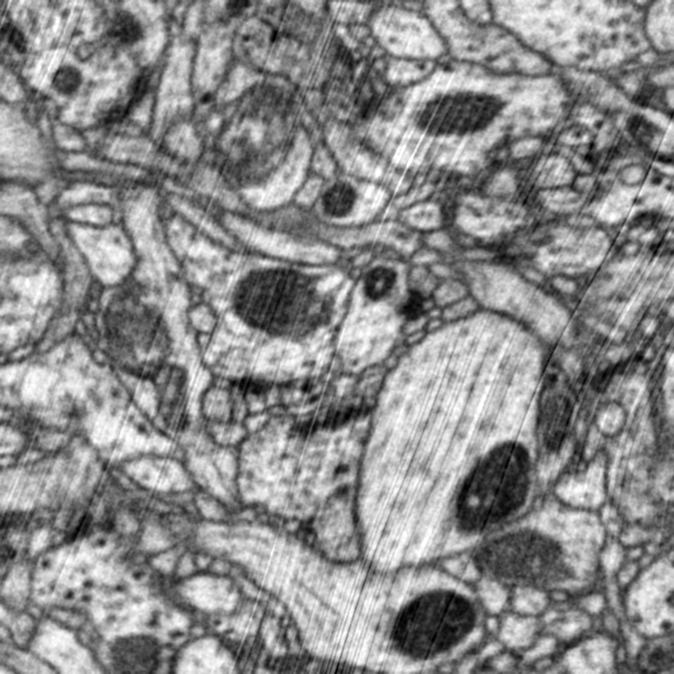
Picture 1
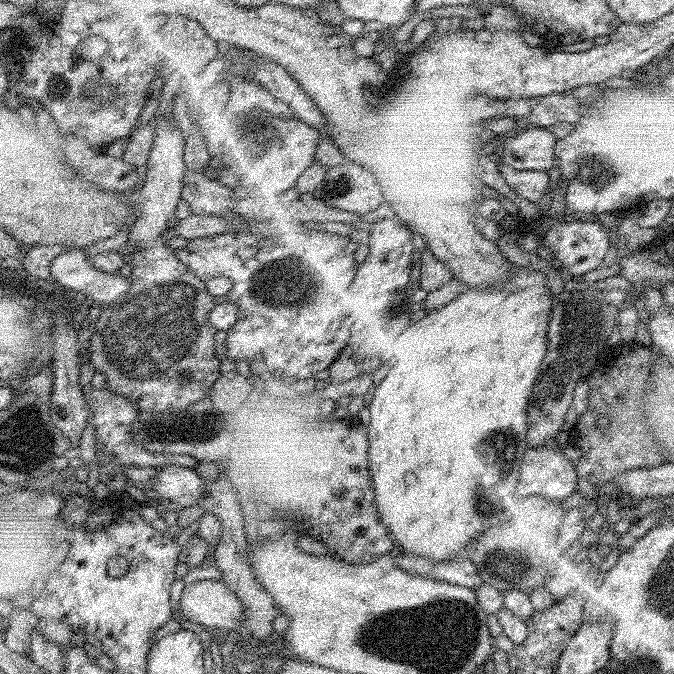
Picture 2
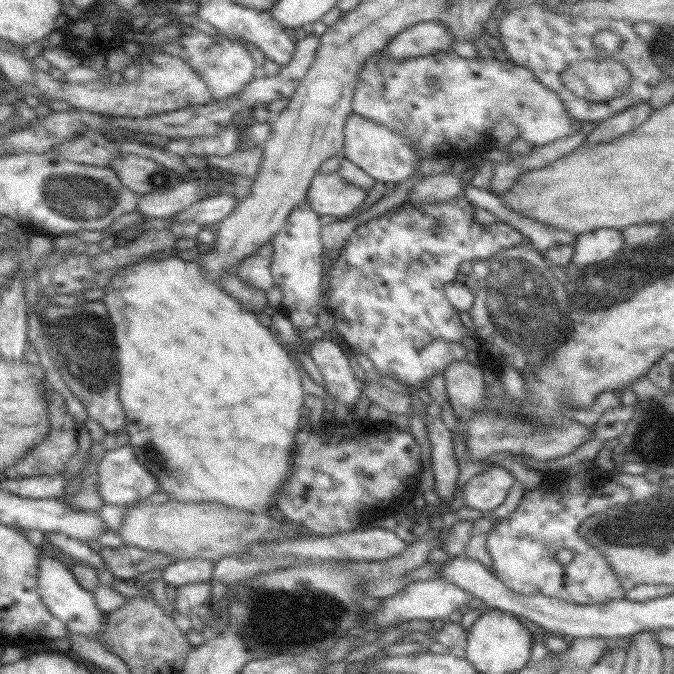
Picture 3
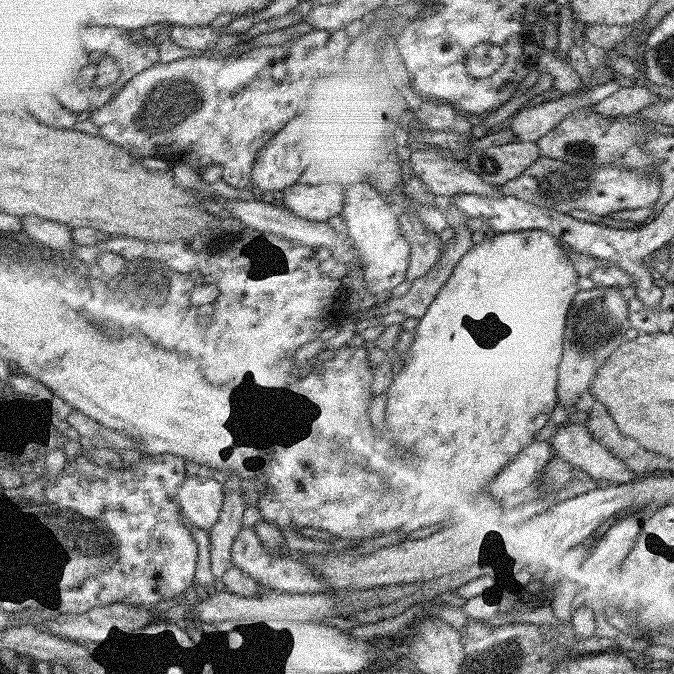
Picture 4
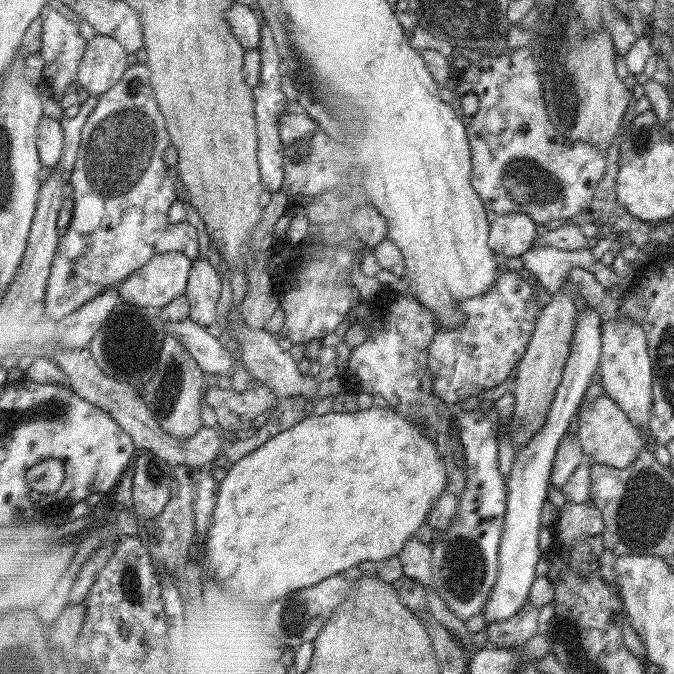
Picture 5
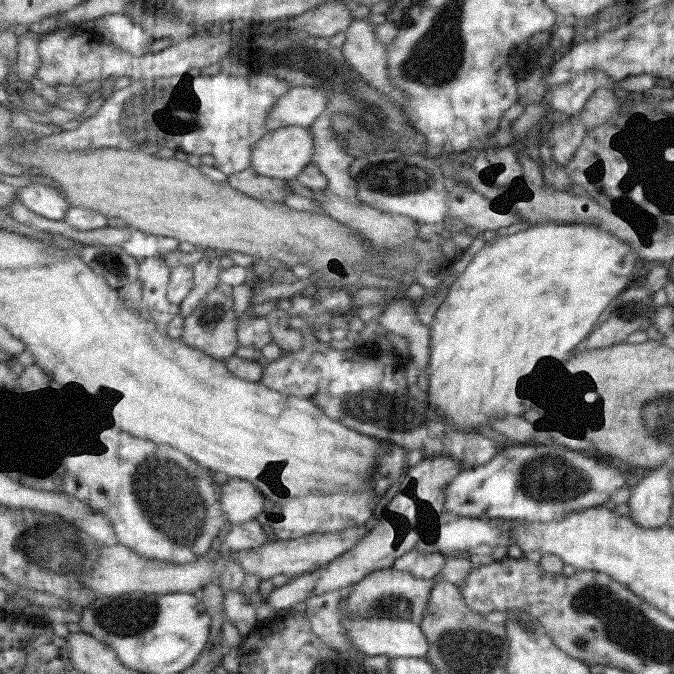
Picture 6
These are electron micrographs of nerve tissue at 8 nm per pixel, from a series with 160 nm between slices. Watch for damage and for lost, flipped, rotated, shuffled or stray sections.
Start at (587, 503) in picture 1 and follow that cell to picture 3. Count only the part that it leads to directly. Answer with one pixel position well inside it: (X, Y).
(122, 482)

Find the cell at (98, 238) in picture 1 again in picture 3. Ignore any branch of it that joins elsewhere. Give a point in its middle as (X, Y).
(598, 244)

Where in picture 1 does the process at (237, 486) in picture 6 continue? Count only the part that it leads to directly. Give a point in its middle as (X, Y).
(167, 476)

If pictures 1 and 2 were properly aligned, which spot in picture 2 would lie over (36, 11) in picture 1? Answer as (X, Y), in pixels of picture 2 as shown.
(29, 24)

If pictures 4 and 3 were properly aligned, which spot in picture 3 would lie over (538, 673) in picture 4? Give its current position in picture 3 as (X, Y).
(135, 664)

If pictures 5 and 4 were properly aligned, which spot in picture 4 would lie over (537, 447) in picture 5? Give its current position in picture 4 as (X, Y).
(442, 562)

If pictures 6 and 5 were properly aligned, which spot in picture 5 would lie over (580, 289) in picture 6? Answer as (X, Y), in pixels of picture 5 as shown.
(257, 573)

